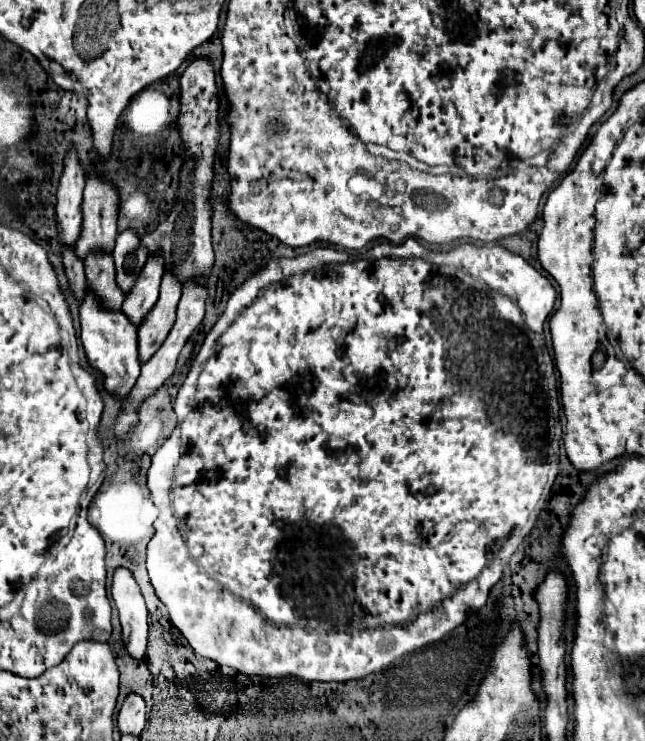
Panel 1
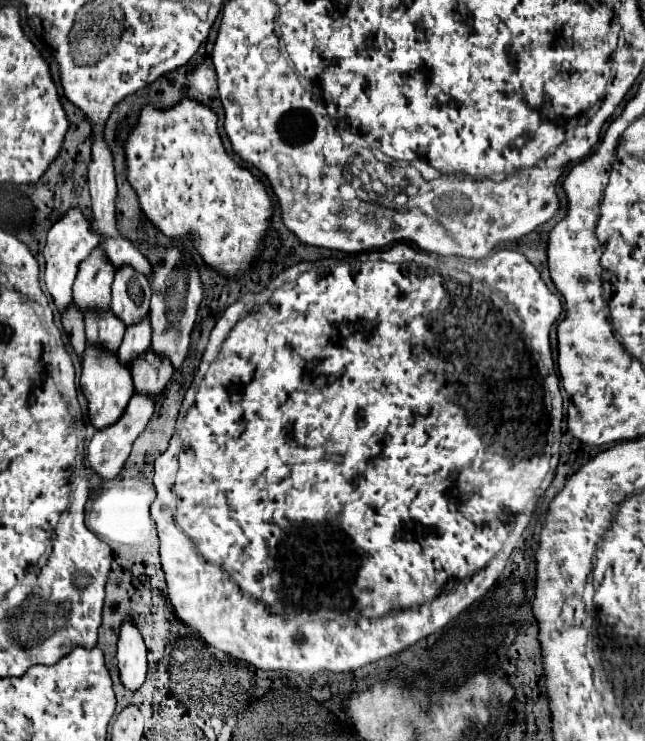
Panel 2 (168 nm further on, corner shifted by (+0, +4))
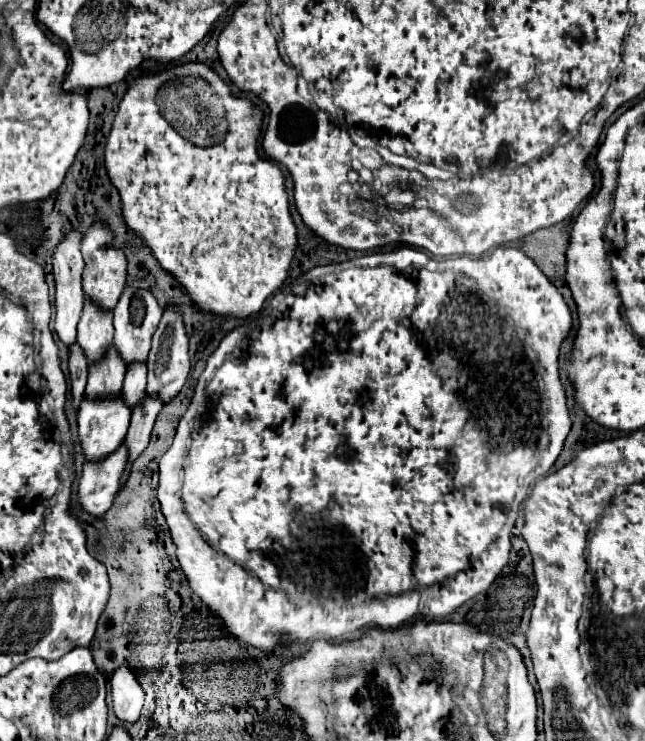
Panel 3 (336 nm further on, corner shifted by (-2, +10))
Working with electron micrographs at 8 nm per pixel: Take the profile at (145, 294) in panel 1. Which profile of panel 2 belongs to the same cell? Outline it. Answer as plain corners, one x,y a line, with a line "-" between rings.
145,315
143,319
139,319
137,323
133,323
125,329
125,337
119,347
121,359
125,359
125,363
129,363
129,359
133,359
133,355
139,355
141,351
145,351
149,347
149,343
151,343
151,323
149,323
149,315

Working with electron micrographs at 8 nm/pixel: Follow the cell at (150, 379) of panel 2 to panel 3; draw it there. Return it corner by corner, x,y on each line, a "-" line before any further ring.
145,397
145,401
139,407
135,407
135,411
131,415
131,425
129,425
129,431
127,431
127,437
125,437
125,447
127,447
129,455
127,455
127,463
125,463
121,481
119,481
119,489
123,489
123,485
125,485
125,481
127,481
129,473
131,473
133,461
147,447
153,423
155,423
161,407
163,405
159,405
159,401
151,401
151,397

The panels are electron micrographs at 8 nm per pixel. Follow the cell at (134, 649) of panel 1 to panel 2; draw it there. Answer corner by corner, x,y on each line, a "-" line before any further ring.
127,615
119,629
119,641
117,641
117,661
119,661
119,673
121,683
137,691
141,683
145,681
147,673
147,647
143,641
143,635
131,615

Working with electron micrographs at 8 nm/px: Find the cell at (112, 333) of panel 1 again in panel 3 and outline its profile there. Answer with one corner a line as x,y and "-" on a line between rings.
85,397
79,409
79,439
85,461
99,463
107,459
111,453
115,453
123,443
129,419
131,419
131,409
127,409
121,397
117,401
87,401

